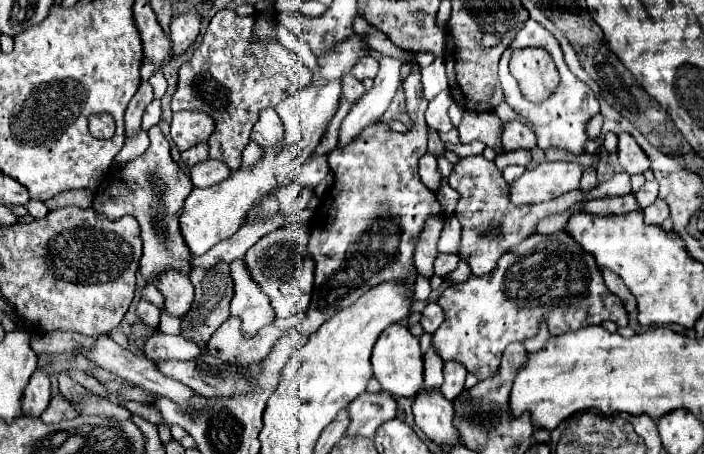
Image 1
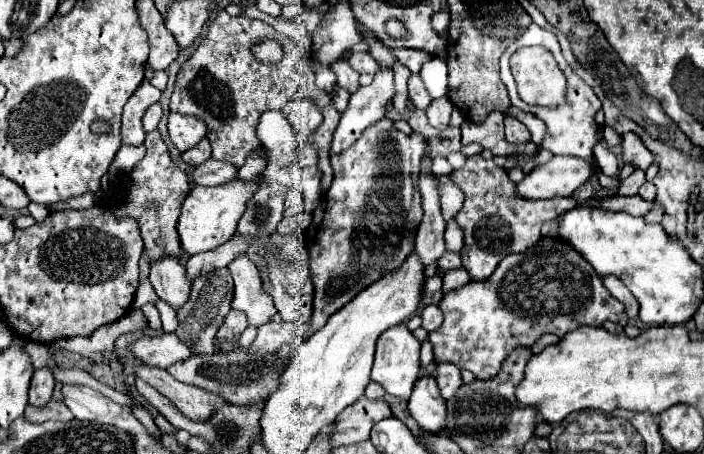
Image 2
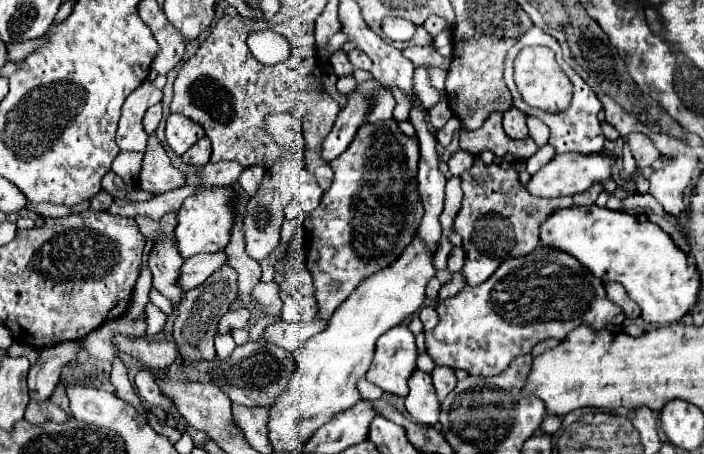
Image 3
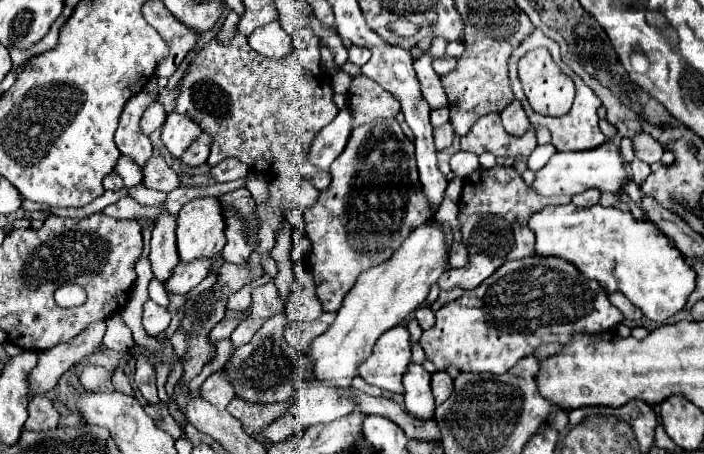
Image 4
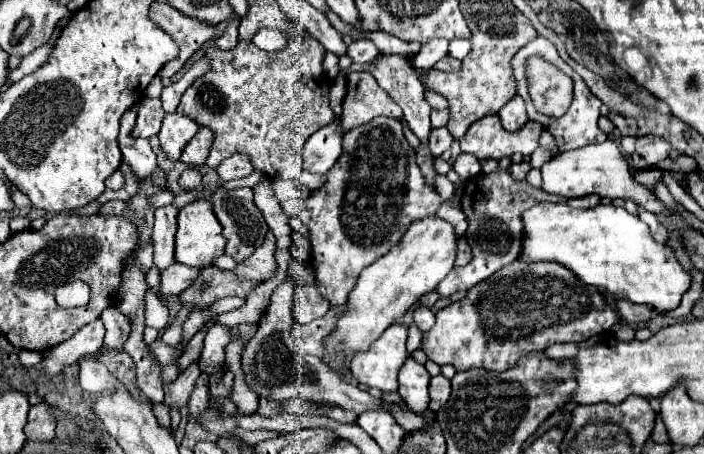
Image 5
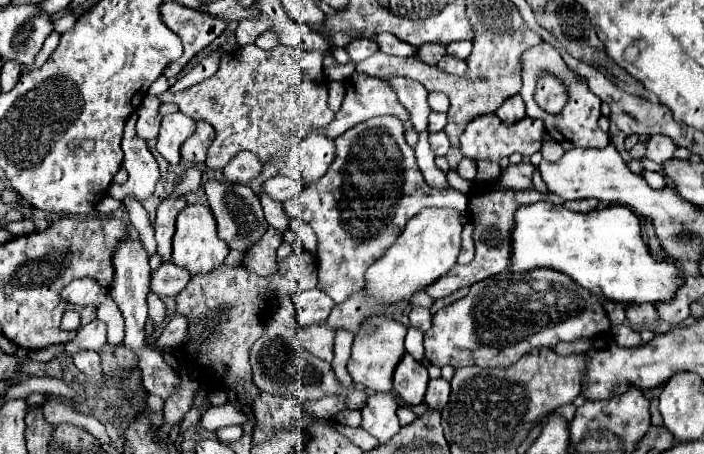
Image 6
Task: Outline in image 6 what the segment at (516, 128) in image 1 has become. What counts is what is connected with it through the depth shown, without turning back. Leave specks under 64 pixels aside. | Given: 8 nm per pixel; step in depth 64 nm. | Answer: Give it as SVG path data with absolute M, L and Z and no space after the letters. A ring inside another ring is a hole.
M516 94L516 96L508 98L508 100L506 100L498 110L496 110L496 116L498 116L502 122L506 122L506 124L514 124L514 122L522 120L522 118L526 116L522 96Z

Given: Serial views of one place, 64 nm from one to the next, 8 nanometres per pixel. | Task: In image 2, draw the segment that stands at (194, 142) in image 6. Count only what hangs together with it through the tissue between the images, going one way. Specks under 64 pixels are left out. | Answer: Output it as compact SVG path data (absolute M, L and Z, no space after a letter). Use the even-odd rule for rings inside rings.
M206 138L182 154L182 160L190 166L198 166L198 164L206 162L208 158L210 158L210 142Z

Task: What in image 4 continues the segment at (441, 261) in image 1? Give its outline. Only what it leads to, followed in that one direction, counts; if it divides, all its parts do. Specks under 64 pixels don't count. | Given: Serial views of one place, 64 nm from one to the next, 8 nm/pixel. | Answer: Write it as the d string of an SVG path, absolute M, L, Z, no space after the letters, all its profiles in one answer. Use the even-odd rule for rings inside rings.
M454 242L454 244L452 244L450 258L448 258L448 262L450 262L450 268L460 268L460 266L464 266L464 264L466 264L466 260L468 260L466 246L464 246L462 242Z

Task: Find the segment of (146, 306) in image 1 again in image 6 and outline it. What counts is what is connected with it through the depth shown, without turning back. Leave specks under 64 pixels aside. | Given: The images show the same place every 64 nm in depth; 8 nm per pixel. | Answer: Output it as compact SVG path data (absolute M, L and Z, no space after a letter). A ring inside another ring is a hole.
M152 292L148 294L148 316L150 316L150 320L156 326L160 326L164 322L164 318L166 318L166 306L164 306L164 302L156 294L152 294Z

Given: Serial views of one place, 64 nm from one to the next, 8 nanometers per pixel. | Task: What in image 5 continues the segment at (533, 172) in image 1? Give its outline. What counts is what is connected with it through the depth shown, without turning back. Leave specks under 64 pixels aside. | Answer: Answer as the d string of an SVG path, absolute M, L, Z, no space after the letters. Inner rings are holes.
M606 140L604 144L594 144L588 148L578 148L572 152L558 152L550 162L542 166L542 190L548 194L558 194L564 198L578 198L586 194L598 194L602 198L622 198L622 200L634 200L636 204L642 204L652 214L666 214L666 230L668 230L668 246L674 242L678 248L682 248L682 242L678 236L678 224L688 226L688 222L674 210L668 210L660 198L656 198L648 188L640 186L630 168L626 166L626 158L620 154L620 148L614 140Z

